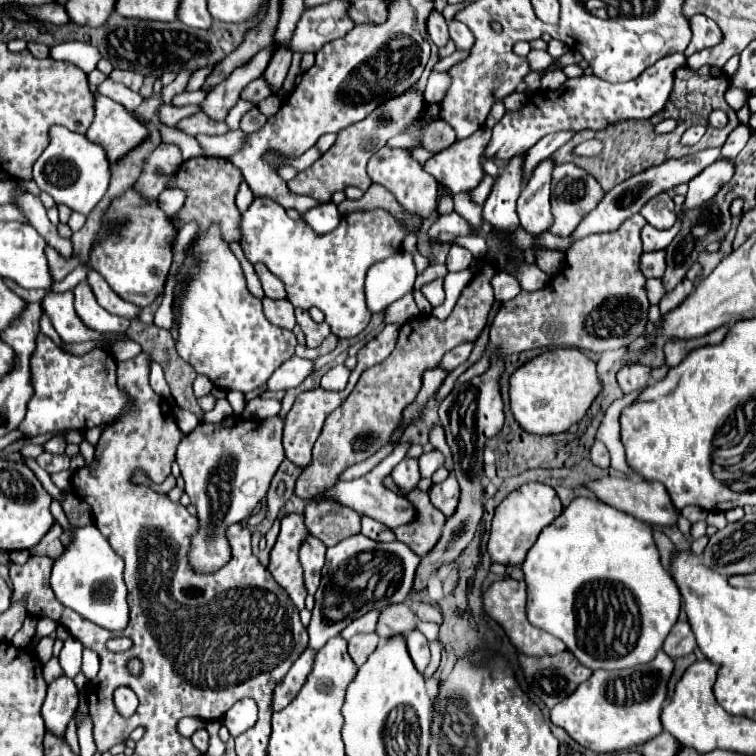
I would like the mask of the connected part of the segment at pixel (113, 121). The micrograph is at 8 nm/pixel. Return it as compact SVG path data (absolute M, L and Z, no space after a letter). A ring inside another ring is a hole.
M100 94L94 98L94 120L86 136L104 146L110 162L132 150L144 134L144 126L124 106Z

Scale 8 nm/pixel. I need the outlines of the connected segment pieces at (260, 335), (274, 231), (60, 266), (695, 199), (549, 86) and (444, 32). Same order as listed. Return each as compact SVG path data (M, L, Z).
M210 224L202 234L198 234L192 240L192 258L196 260L196 264L188 270L186 278L182 280L178 304L172 306L180 322L180 338L176 344L178 354L198 374L208 376L216 388L240 390L246 394L258 388L260 384L264 384L282 362L294 356L296 336L294 332L278 328L266 320L262 306L260 306L262 302L248 292L242 266L232 254L232 250L228 248L228 242L224 242L218 224Z
M254 198L250 208L240 216L240 244L244 250L244 256L248 262L264 262L266 268L284 282L286 298L292 302L294 308L308 310L316 306L324 314L324 322L330 326L332 334L338 338L354 338L362 332L370 322L372 314L366 305L364 296L364 278L372 264L382 262L384 258L400 252L402 238L408 232L398 224L394 216L390 216L386 210L358 210L340 220L340 226L332 230L330 234L316 236L310 226L300 220L290 220L286 210L268 198Z
M46 246L46 258L48 258L48 268L50 268L50 276L54 280L64 280L76 266L78 266L78 258L72 256L70 262L64 262L64 258L58 258L56 250L52 250L50 246Z
M718 158L712 166L708 166L702 174L698 174L696 178L690 180L690 190L686 194L686 206L698 206L700 202L708 200L712 194L716 194L726 182L730 182L730 178L734 176L736 164L734 160L726 160L726 158Z
M562 70L548 72L542 76L542 90L554 90L566 82L566 74Z
M432 10L430 16L428 16L428 32L430 32L430 36L432 36L432 40L434 40L434 44L438 48L444 48L448 44L448 40L450 40L448 24L446 24L444 16L440 12L436 12L436 10Z

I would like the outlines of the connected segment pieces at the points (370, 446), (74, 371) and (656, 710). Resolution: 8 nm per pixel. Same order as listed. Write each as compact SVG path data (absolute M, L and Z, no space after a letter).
M484 264L482 270L474 276L474 280L462 290L458 304L454 306L452 314L446 322L436 320L434 316L418 316L408 320L400 328L400 336L396 342L394 352L384 360L380 366L372 366L362 372L356 388L350 396L338 406L332 414L328 414L324 428L314 444L312 452L312 466L304 470L296 482L296 494L304 500L304 494L312 494L312 490L324 490L332 482L338 482L338 476L352 464L370 458L378 452L386 440L390 438L396 422L402 416L402 410L414 402L420 392L420 374L428 368L436 368L440 358L464 344L474 342L486 326L490 308L494 304L494 292L490 286L490 278L496 274L492 264Z
M38 334L30 366L34 396L28 402L26 418L20 424L20 430L26 436L38 436L64 428L80 432L94 426L106 428L132 410L132 400L116 384L116 360L108 350L92 348L84 356L70 356L48 336Z
M662 650L652 662L632 670L596 670L574 694L550 710L550 720L592 752L606 754L642 746L662 732L660 710L672 670L674 662Z

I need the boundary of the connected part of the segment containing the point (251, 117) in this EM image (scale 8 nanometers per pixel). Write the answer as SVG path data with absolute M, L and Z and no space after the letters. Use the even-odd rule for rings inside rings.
M252 108L250 112L246 112L246 116L242 116L242 132L252 134L256 130L260 130L264 126L264 120L268 120L258 108Z

